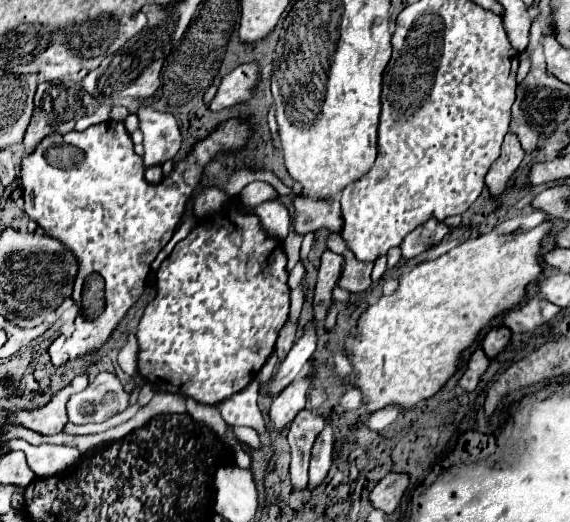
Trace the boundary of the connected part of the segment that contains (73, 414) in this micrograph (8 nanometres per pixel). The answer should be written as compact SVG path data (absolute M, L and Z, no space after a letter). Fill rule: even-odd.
M99 372L83 392L71 396L67 404L69 422L105 422L107 418L123 412L129 406L129 398L131 394L115 374Z

